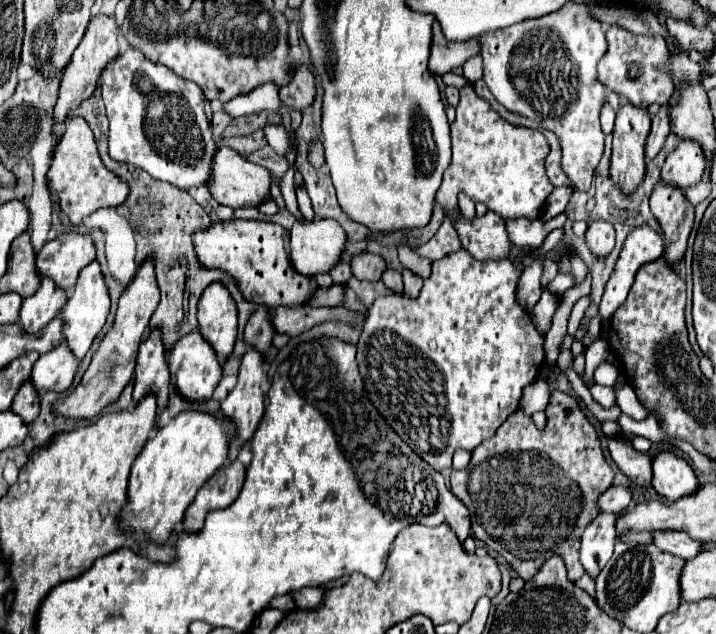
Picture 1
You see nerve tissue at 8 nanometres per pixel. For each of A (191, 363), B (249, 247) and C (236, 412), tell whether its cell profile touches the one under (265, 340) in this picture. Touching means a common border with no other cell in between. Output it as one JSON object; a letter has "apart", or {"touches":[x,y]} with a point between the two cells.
{"A":"apart","B":{"touches":[263,305]},"C":{"touches":[255,349]}}

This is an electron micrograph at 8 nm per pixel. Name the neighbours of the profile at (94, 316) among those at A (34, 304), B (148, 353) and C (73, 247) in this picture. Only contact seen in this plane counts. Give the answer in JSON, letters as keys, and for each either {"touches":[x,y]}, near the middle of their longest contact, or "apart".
{"A":{"touches":[63,305]},"B":"apart","C":{"touches":[81,269]}}

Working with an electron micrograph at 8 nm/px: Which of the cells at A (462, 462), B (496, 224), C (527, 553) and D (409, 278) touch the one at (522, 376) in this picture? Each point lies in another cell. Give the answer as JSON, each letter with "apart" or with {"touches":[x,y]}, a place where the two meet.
{"A":{"touches":[464,449]},"B":{"touches":[482,258]},"C":{"touches":[496,430]},"D":{"touches":[418,292]}}

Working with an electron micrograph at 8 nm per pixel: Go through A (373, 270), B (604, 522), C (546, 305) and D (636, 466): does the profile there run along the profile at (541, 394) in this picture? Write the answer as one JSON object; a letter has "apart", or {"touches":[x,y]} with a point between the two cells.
{"A":"apart","B":"apart","C":"apart","D":"apart"}

